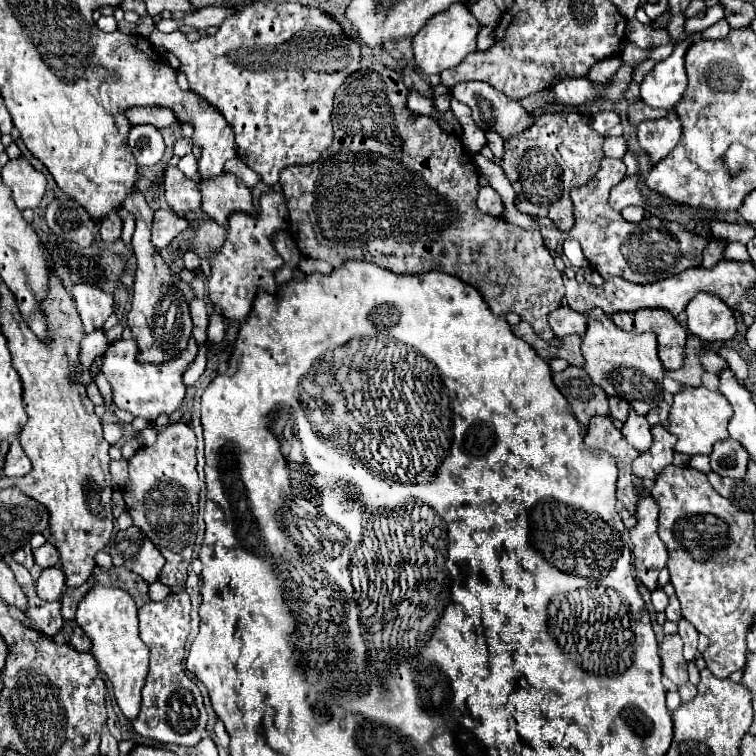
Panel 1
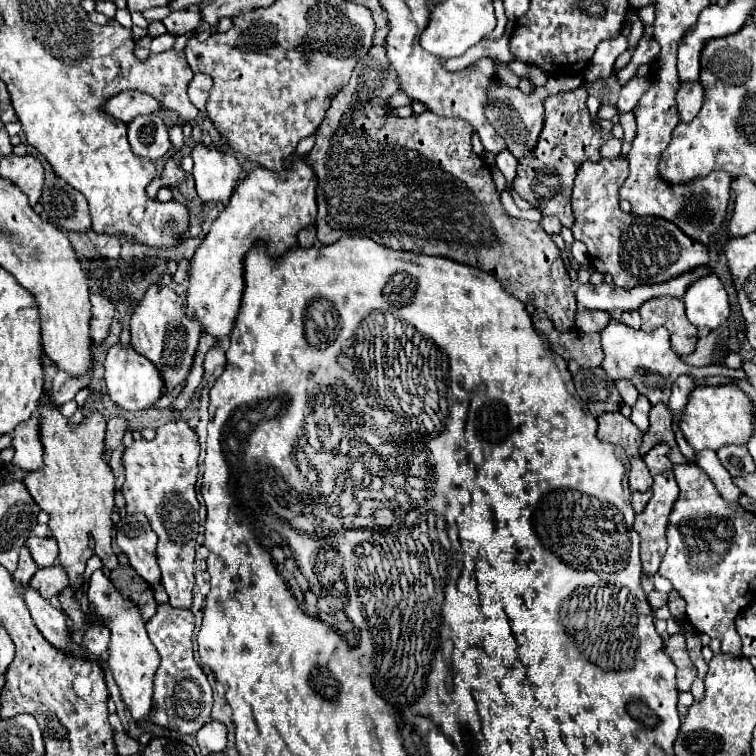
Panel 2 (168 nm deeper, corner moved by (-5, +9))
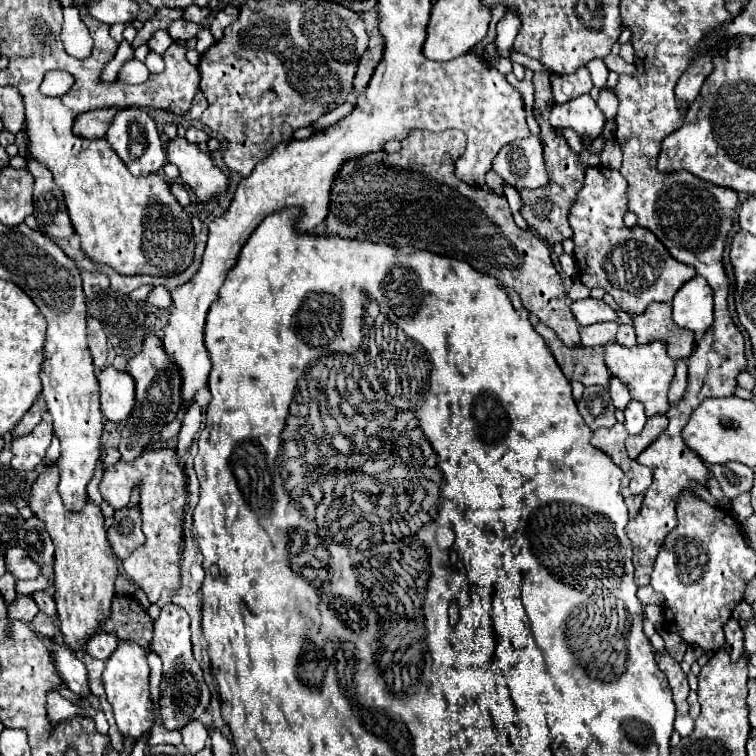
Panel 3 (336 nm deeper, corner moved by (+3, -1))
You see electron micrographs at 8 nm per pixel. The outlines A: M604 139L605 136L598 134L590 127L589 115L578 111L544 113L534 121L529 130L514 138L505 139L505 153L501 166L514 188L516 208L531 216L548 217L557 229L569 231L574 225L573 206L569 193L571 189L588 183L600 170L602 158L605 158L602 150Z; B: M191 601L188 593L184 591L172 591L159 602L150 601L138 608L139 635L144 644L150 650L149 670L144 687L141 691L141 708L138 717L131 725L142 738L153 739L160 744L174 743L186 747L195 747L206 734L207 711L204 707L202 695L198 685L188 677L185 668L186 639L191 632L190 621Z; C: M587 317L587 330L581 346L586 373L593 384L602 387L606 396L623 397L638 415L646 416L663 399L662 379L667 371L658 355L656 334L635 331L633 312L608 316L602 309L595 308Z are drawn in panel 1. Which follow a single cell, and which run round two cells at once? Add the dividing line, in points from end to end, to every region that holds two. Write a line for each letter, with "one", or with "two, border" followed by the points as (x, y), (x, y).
A: one
B: one
C: two, border (611, 316), (611, 319), (620, 328), (626, 331), (634, 330)

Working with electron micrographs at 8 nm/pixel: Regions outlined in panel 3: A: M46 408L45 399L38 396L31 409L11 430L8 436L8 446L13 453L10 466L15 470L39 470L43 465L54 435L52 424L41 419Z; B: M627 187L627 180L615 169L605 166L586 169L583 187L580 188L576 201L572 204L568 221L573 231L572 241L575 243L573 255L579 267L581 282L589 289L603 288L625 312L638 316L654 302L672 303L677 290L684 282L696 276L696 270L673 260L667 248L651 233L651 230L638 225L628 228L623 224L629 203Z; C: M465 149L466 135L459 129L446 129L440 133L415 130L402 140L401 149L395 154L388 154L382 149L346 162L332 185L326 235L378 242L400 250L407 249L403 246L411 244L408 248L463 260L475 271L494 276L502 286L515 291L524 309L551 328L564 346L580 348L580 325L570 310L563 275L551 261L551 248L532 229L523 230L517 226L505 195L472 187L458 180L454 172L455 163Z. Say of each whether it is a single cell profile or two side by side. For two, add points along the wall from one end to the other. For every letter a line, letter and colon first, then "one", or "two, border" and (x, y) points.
A: two, border (41, 419), (27, 434), (9, 440)
B: one
C: one

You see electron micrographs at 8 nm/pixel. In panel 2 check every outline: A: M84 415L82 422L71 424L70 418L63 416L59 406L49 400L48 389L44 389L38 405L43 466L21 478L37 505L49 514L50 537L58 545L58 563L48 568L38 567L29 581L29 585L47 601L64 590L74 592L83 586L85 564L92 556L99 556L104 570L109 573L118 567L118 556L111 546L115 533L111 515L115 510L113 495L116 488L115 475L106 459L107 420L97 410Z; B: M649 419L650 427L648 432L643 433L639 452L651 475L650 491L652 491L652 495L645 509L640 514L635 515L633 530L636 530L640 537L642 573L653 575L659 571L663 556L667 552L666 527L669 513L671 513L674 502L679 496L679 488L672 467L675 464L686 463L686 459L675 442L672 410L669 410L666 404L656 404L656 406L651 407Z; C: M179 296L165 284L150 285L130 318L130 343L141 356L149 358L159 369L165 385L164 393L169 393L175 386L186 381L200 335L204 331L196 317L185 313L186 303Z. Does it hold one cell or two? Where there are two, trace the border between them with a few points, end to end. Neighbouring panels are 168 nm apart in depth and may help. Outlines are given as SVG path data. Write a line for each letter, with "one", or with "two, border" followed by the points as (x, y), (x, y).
A: two, border (59, 562), (66, 573), (69, 589)
B: two, border (641, 456), (657, 443), (663, 442), (668, 447), (667, 457), (674, 464)
C: one

